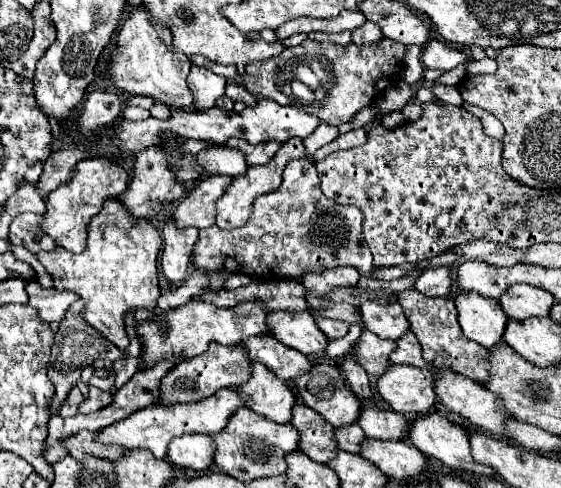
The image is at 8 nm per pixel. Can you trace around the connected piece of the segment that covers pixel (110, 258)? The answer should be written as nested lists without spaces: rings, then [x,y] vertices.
[[[117,198],[103,202],[103,210],[91,218],[87,230],[87,248],[81,254],[73,254],[57,246],[49,252],[37,252],[35,256],[53,278],[57,290],[75,292],[85,300],[85,322],[101,332],[119,350],[125,350],[129,340],[125,334],[123,316],[131,308],[153,310],[157,304],[157,254],[163,246],[163,240],[151,222],[133,222]]]

